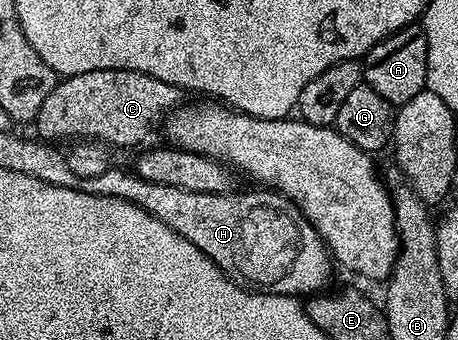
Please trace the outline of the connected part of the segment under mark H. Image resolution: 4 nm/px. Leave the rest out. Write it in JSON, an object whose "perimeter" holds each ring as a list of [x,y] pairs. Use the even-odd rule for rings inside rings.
{"perimeter":[[[118,166],[108,167],[97,177],[84,178],[84,184],[80,184],[78,190],[82,190],[82,194],[114,196],[119,200],[129,200],[130,203],[145,208],[150,215],[166,222],[170,230],[194,242],[194,246],[198,246],[198,250],[202,250],[206,258],[210,258],[226,275],[249,289],[272,292],[275,296],[308,298],[313,294],[323,293],[329,287],[328,279],[332,276],[334,261],[324,246],[323,238],[314,230],[312,223],[301,214],[299,208],[275,190],[256,190],[260,192],[229,190],[214,194],[194,194],[190,190],[178,190],[178,186],[146,182],[135,174],[124,176],[123,170]]]}

